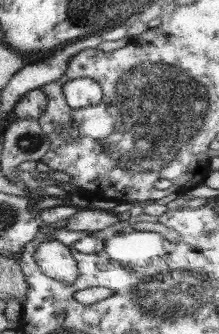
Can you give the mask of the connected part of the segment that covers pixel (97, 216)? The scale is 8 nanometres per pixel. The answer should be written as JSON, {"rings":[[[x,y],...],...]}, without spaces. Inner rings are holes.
{"rings":[[[80,208],[74,216],[66,222],[66,229],[77,233],[99,232],[108,227],[120,227],[120,215],[114,215],[110,210],[96,208]],[[120,224],[120,226],[118,226]]]}

